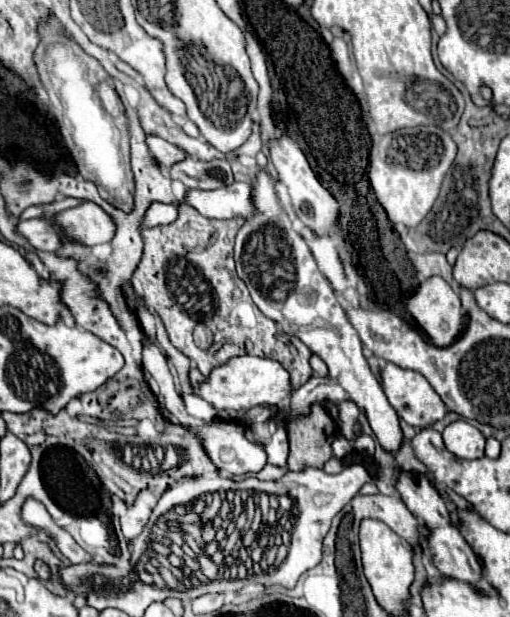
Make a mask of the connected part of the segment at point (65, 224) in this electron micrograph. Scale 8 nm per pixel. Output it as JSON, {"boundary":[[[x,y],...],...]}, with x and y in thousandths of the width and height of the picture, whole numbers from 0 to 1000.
{"boundary":[[[157,329],[145,339],[129,339],[106,352],[125,381],[149,387],[173,400],[212,394],[224,384],[220,355],[184,329]]]}

